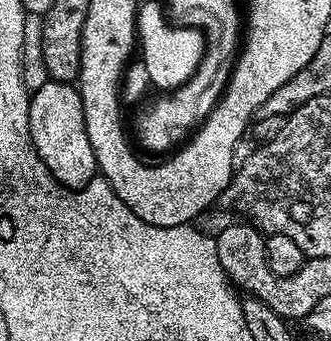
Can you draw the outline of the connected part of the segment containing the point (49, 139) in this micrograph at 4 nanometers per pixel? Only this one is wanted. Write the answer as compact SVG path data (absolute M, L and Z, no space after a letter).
M50 81L31 95L29 133L31 134L31 140L35 146L37 157L41 157L45 169L49 169L51 176L61 186L82 189L89 185L91 179L96 178L95 154L93 153L93 145L89 145L89 133L85 127L85 109L79 96L78 86L75 83L56 83Z

